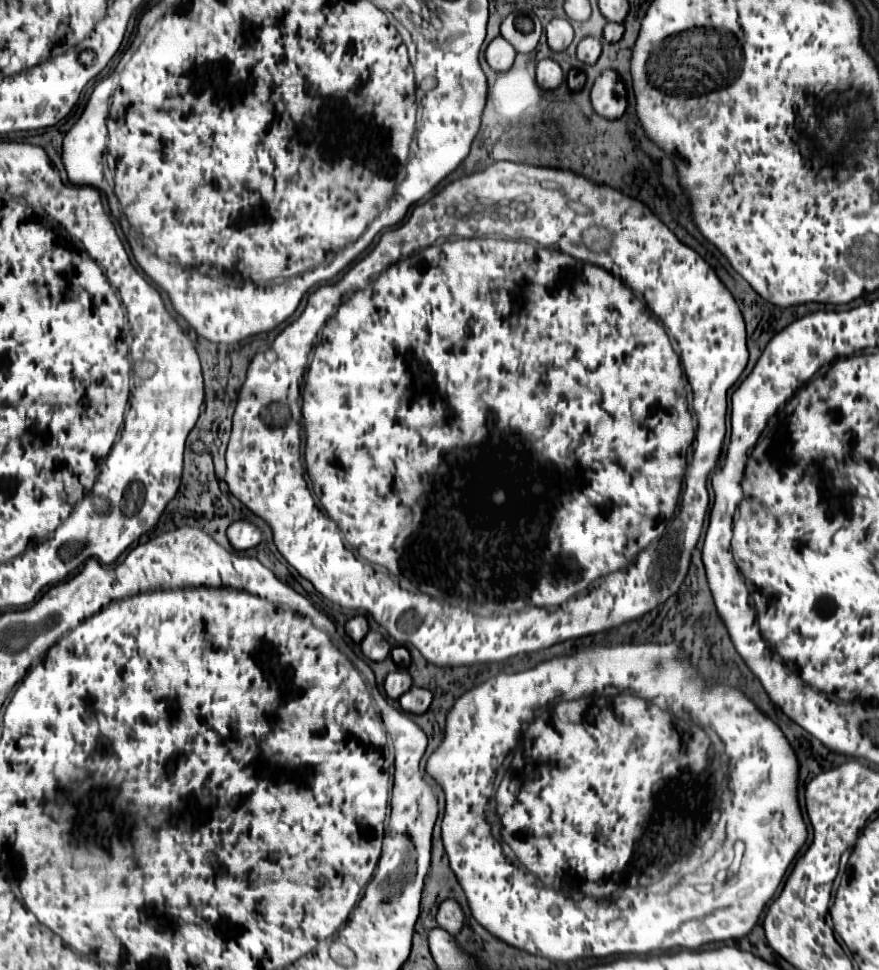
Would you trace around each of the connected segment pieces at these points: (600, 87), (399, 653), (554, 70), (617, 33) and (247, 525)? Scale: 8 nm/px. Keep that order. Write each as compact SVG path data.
M603 72L591 88L591 104L595 112L607 120L619 120L627 108L627 92L617 72Z
M395 646L395 648L392 648L391 658L394 663L399 666L399 668L403 668L403 670L407 670L411 665L410 652L403 646Z
M541 60L537 64L537 82L545 90L555 90L563 82L561 66L555 60Z
M609 22L609 24L605 26L603 38L605 38L607 42L619 42L621 36L623 36L623 24L611 24L611 22Z
M239 520L227 528L227 538L235 550L249 550L261 542L261 530L251 522Z

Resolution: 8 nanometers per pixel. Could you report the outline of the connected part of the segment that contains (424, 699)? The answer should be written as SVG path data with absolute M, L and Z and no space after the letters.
M413 686L411 690L407 690L401 698L399 698L399 704L401 704L401 708L405 710L405 712L409 712L409 714L423 714L427 708L429 708L429 704L431 704L431 692L427 690L427 688L417 688L417 686Z

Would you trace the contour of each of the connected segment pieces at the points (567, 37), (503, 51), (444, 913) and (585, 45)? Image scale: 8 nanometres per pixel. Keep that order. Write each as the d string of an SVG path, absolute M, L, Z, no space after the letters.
M553 18L547 24L547 44L553 52L563 52L567 50L567 46L573 42L573 28L569 24L569 20L561 20L561 18Z
M497 36L485 50L485 60L487 64L491 66L491 70L495 72L505 72L513 66L513 60L515 60L515 48L503 38L503 36Z
M445 900L437 912L437 924L451 936L457 936L463 926L463 912L455 900Z
M583 38L577 46L577 58L585 64L595 64L601 56L601 42L597 38Z

